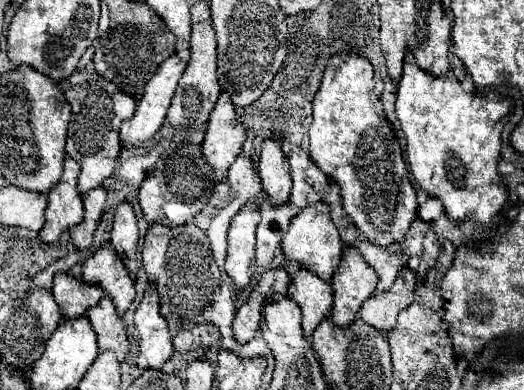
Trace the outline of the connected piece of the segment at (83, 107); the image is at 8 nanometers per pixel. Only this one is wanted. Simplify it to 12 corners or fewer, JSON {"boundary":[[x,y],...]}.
{"boundary":[[93,76],[65,92],[85,196],[113,176],[135,100]]}

